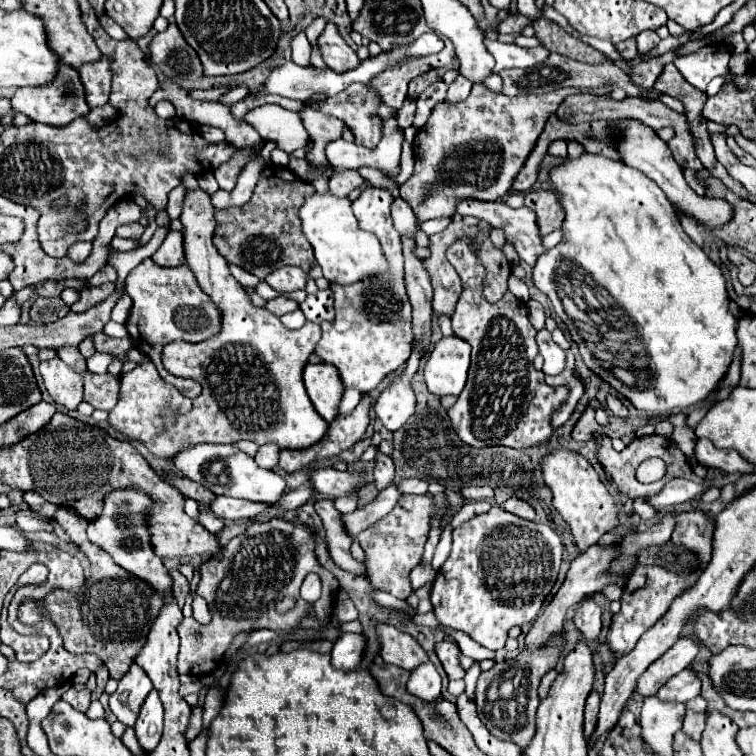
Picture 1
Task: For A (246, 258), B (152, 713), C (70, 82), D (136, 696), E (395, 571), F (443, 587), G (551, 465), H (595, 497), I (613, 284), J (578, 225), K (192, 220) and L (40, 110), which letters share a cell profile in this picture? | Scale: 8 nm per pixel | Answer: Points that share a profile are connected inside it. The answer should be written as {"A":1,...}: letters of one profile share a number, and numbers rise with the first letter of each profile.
{"A":1,"B":2,"C":3,"D":4,"E":5,"F":6,"G":7,"H":7,"I":8,"J":8,"K":9,"L":3}

